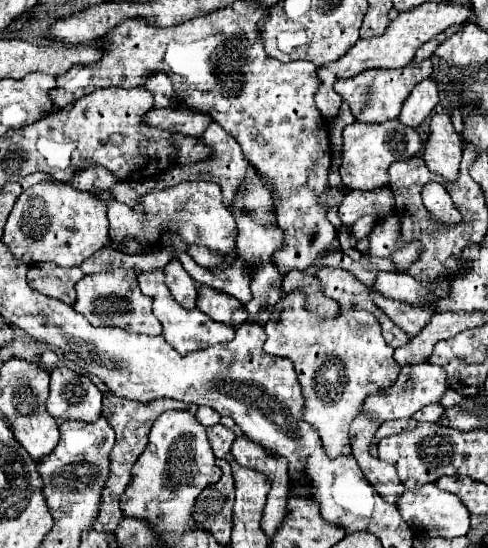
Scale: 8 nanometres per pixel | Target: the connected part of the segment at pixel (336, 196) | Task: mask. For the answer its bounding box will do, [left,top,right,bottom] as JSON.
[322,187,344,229]

